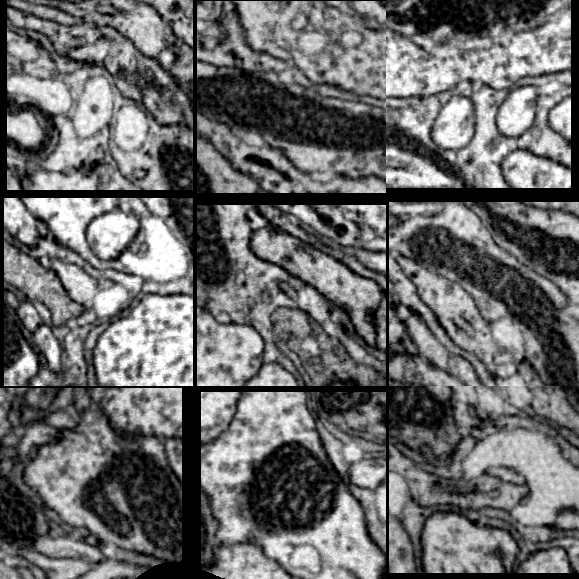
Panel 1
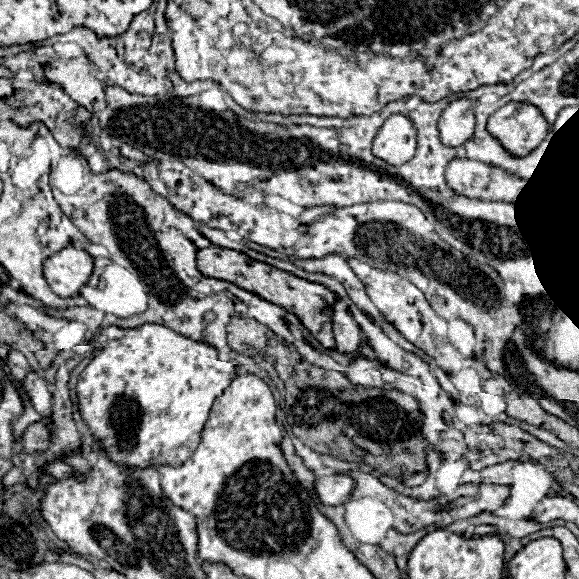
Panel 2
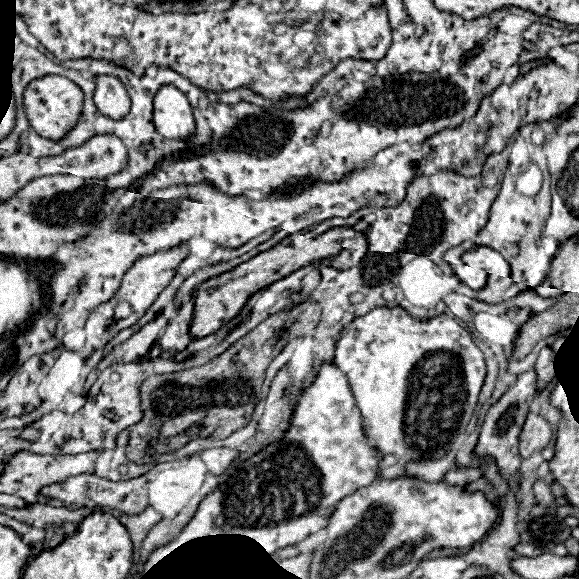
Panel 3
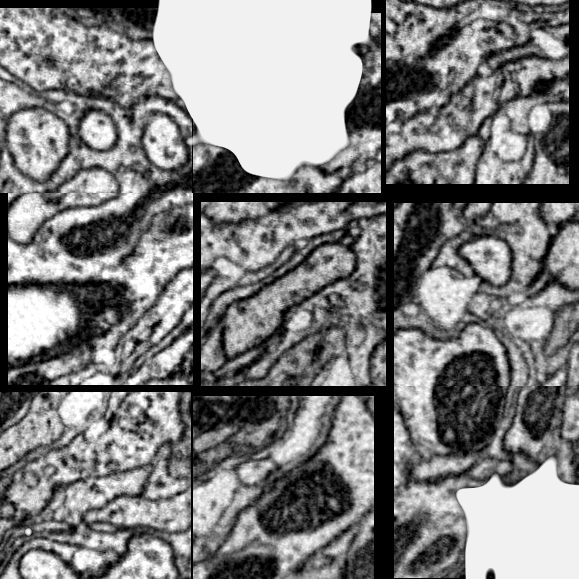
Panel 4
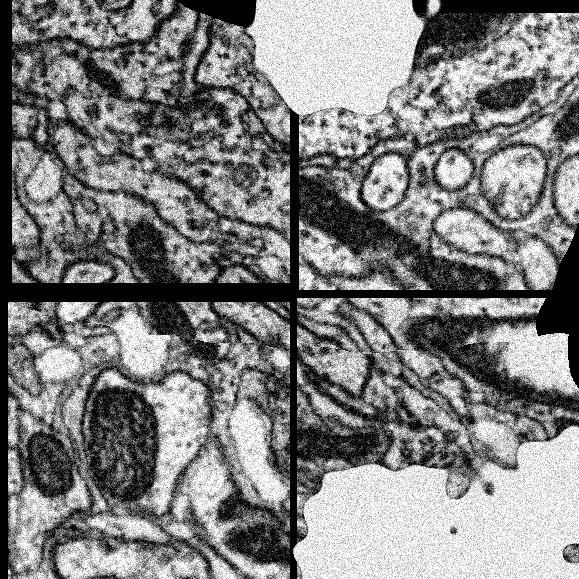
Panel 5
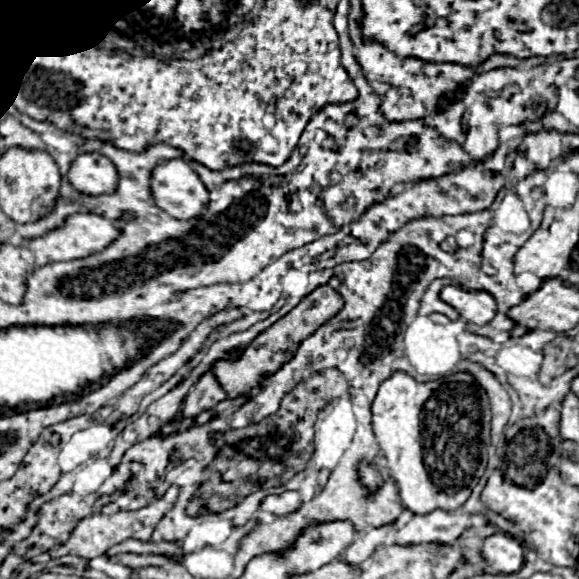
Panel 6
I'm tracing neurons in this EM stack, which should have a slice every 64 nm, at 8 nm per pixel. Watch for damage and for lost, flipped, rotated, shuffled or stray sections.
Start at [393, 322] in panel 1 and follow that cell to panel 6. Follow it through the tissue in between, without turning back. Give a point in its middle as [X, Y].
[205, 393]

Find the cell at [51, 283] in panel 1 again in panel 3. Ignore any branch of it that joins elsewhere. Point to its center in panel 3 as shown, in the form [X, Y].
[575, 307]

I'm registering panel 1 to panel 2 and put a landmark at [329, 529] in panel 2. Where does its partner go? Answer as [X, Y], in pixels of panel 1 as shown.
[353, 510]

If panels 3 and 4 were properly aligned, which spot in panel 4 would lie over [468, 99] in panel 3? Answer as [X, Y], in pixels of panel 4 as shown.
[442, 79]

